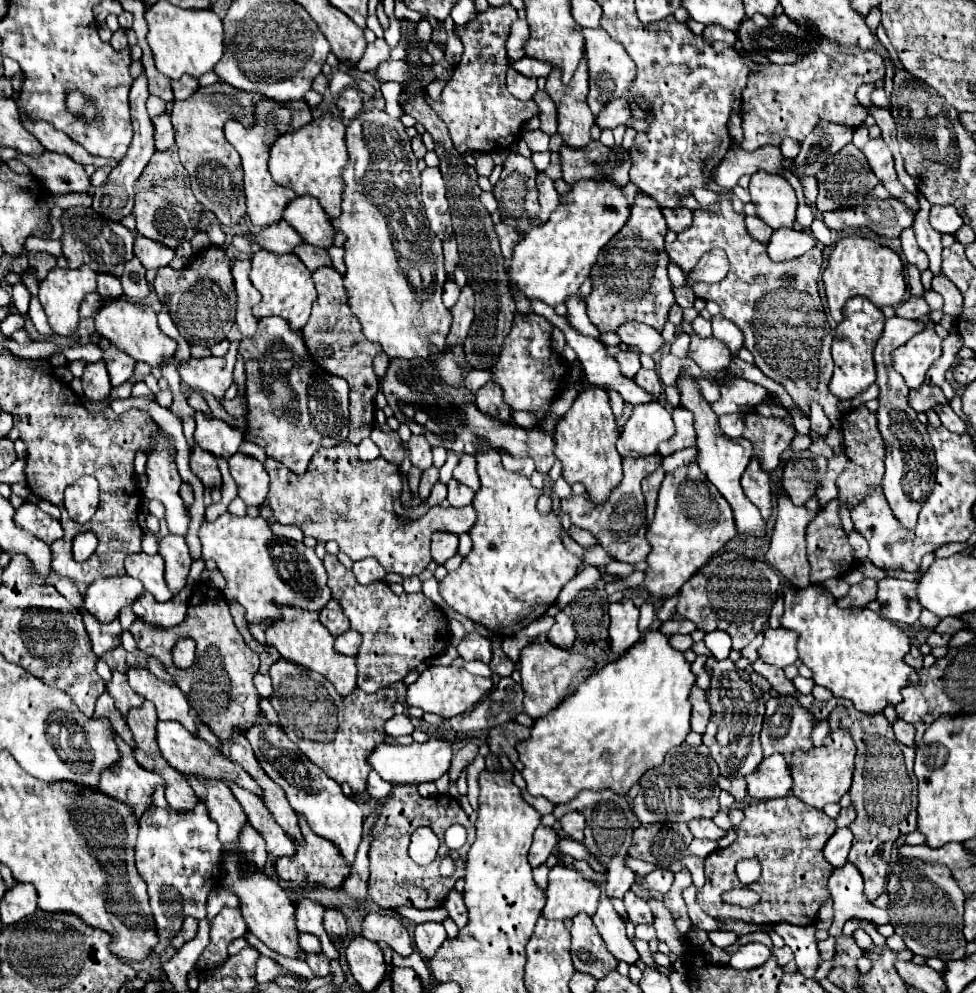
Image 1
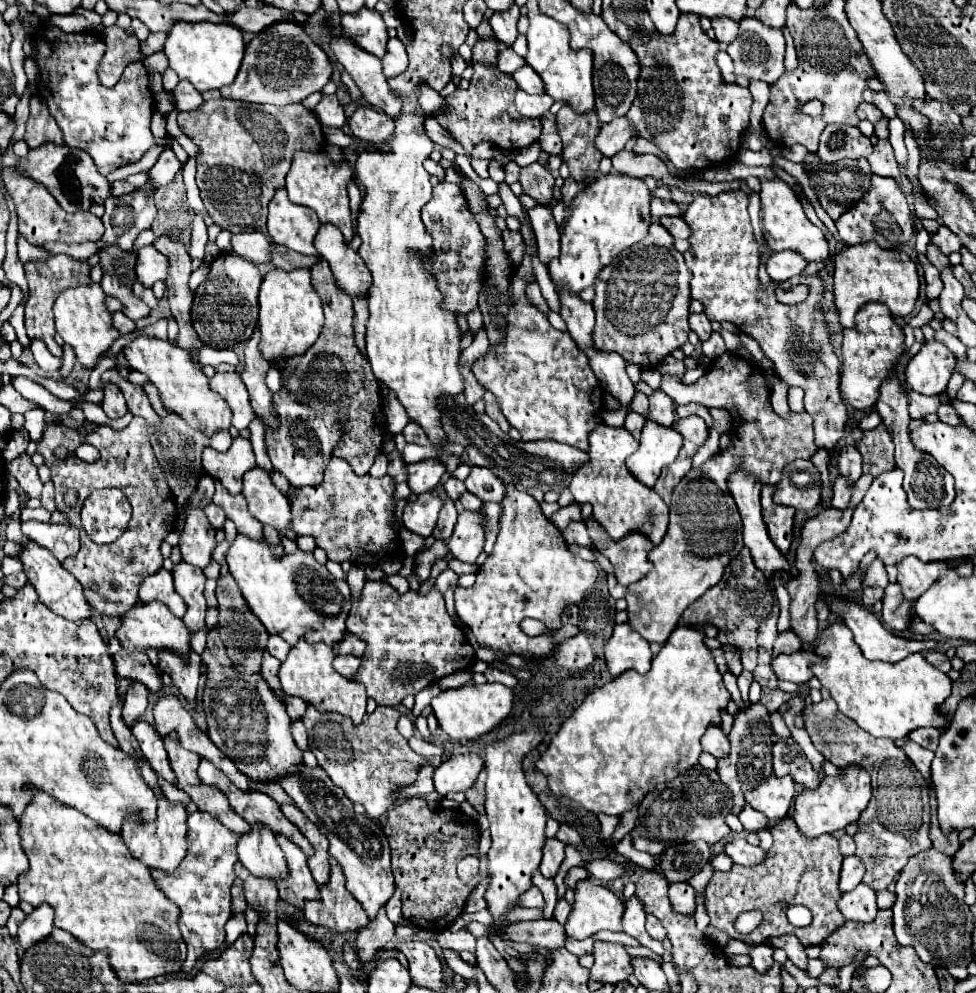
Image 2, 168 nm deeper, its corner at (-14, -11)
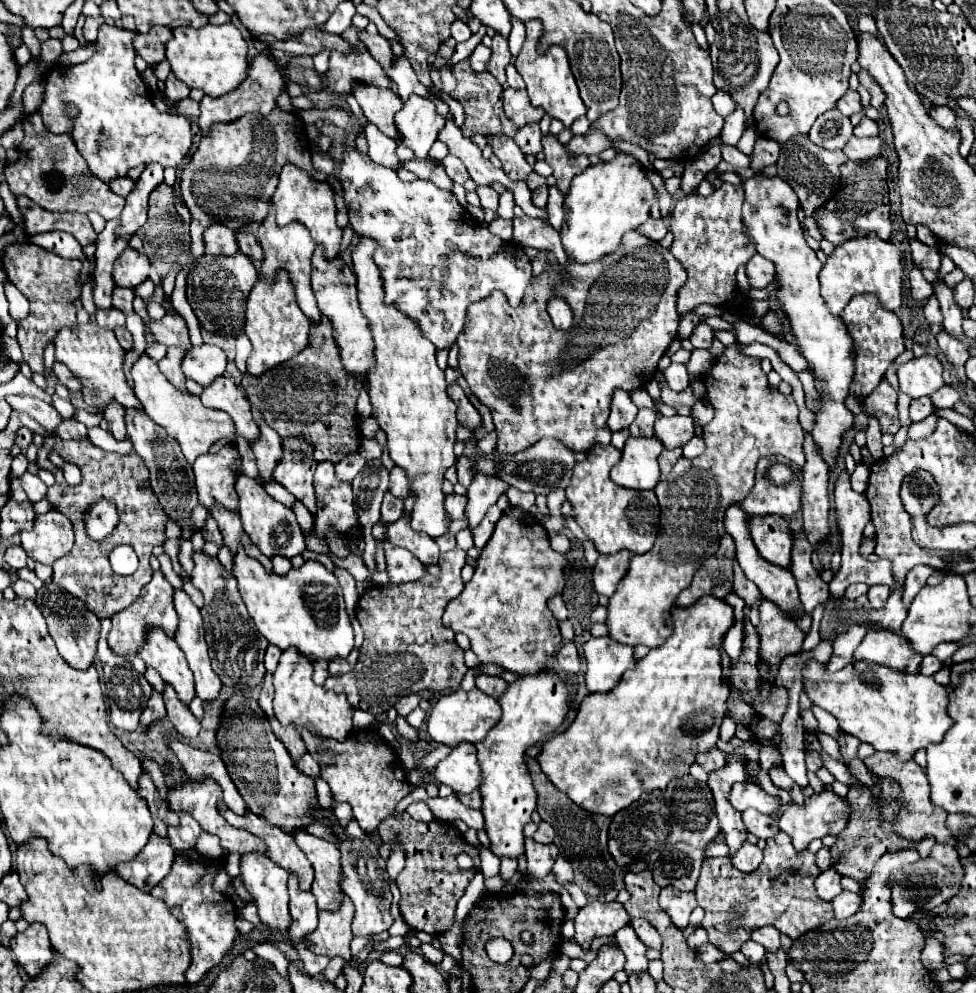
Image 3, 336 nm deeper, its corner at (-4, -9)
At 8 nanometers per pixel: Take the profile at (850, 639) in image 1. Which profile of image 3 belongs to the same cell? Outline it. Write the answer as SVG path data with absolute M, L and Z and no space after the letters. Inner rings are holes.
M814 660L804 664L802 676L808 698L828 710L844 732L872 744L876 750L896 752L900 760L912 758L916 750L926 748L930 742L940 742L952 726L946 714L948 690L932 676L900 672L870 662L854 662L828 674L826 664Z

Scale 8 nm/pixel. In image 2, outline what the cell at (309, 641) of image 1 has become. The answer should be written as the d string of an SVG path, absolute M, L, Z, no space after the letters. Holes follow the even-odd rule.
M300 640L288 654L286 662L280 666L280 682L286 696L298 696L306 704L314 706L318 712L336 712L342 716L348 716L352 724L360 724L362 716L366 714L366 692L362 684L342 678L334 672L332 660L334 660L334 648L326 644L308 644L306 640Z

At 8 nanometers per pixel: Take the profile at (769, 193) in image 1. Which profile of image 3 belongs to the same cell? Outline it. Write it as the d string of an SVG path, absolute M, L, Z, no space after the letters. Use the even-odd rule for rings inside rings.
M752 176L744 182L744 228L752 244L756 246L756 252L776 264L776 280L780 282L778 300L780 310L788 316L792 326L792 336L796 344L800 346L804 358L808 360L810 368L816 372L816 376L826 380L826 396L824 410L816 414L816 428L810 432L814 436L814 442L820 446L824 460L828 466L834 466L834 458L838 454L842 434L854 424L854 414L846 408L844 400L848 396L848 386L852 382L852 340L842 324L840 318L832 316L822 292L818 274L822 270L822 262L818 260L816 252L808 246L800 222L796 218L798 208L798 196L786 184L782 178L768 178L768 176Z

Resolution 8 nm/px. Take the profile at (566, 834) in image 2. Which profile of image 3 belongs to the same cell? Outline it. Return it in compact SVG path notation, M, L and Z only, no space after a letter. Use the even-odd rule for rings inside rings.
M540 822L538 832L534 834L534 840L542 842L542 844L550 844L554 840L554 836L556 836L556 832L552 830L552 826L548 822Z

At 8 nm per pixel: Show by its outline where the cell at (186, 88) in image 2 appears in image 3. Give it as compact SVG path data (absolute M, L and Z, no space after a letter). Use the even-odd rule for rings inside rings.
M170 74L168 80L166 80L166 90L164 90L164 94L166 94L166 98L168 98L170 102L178 102L178 100L182 100L182 98L188 98L190 88L184 86L174 74Z

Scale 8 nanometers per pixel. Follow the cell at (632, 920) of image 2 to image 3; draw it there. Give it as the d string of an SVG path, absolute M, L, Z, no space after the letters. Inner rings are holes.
M624 926L624 930L618 930L616 934L616 940L620 944L620 950L626 954L626 966L624 966L624 972L630 974L630 972L640 972L640 970L646 970L648 968L648 958L646 958L646 946L640 942L640 938L636 938L632 926Z

